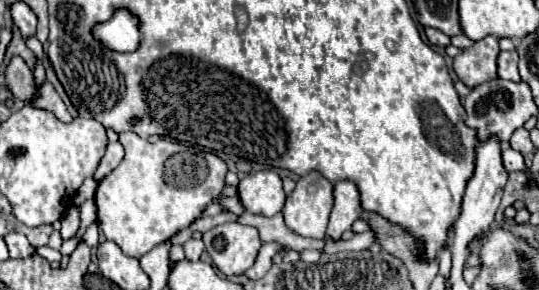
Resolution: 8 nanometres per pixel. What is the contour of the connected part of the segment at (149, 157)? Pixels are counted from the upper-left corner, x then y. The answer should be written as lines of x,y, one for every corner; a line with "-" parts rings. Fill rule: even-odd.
121,133
119,143
125,149
125,157
119,163
119,167
97,185
97,217
105,237
117,243
125,255
139,259
145,253
149,253
155,245
169,241
171,235
189,227
193,221
197,221
197,217
201,217
201,213
211,205
211,201
221,195
225,187
227,165
223,159
209,151
205,153
189,145
163,141
163,137
141,139
135,133

